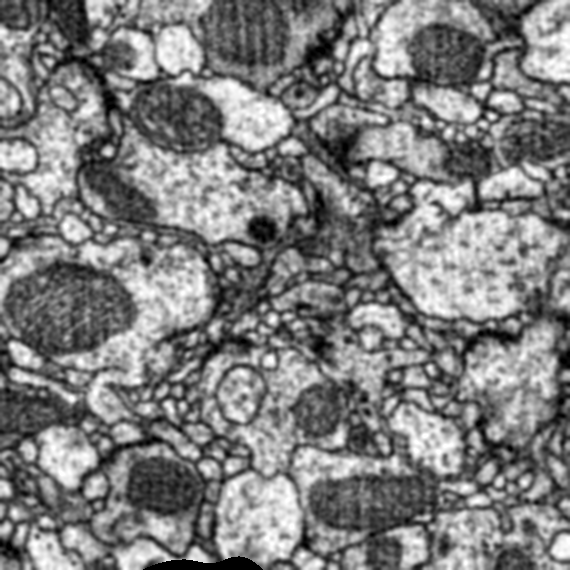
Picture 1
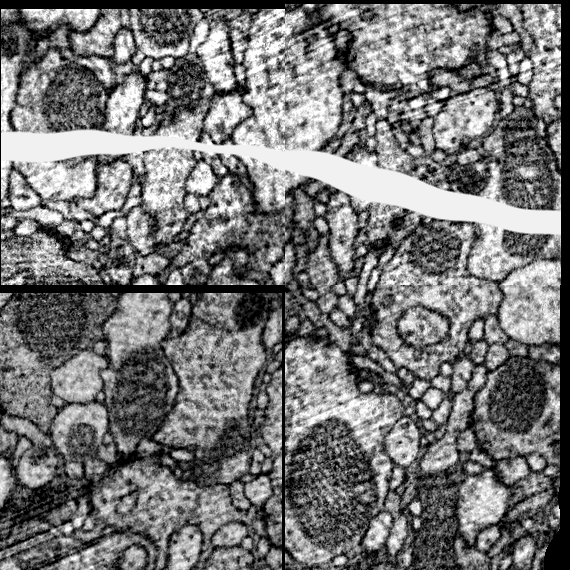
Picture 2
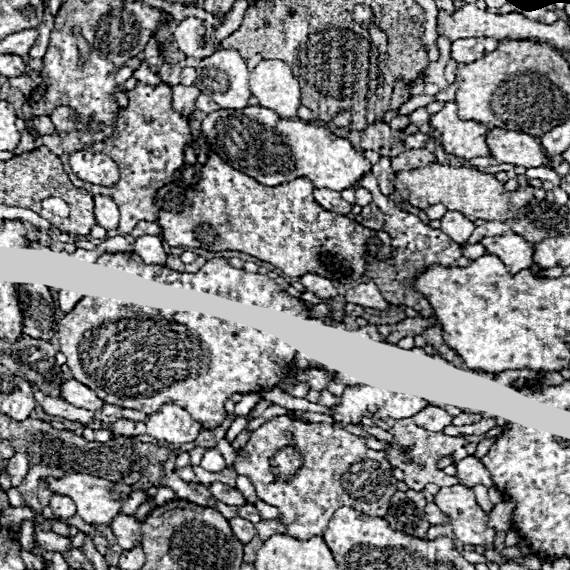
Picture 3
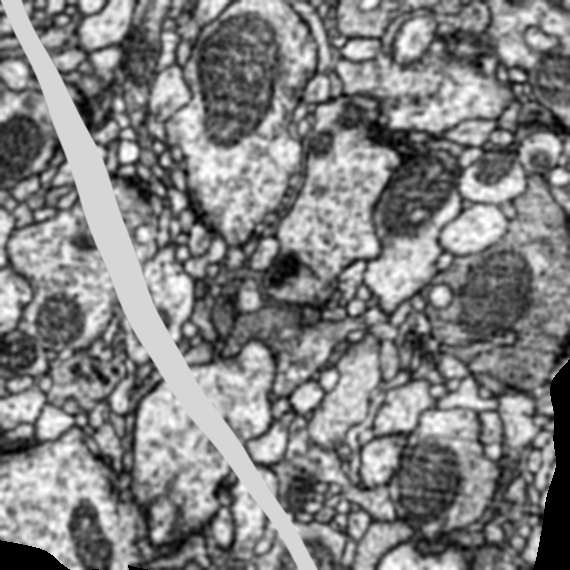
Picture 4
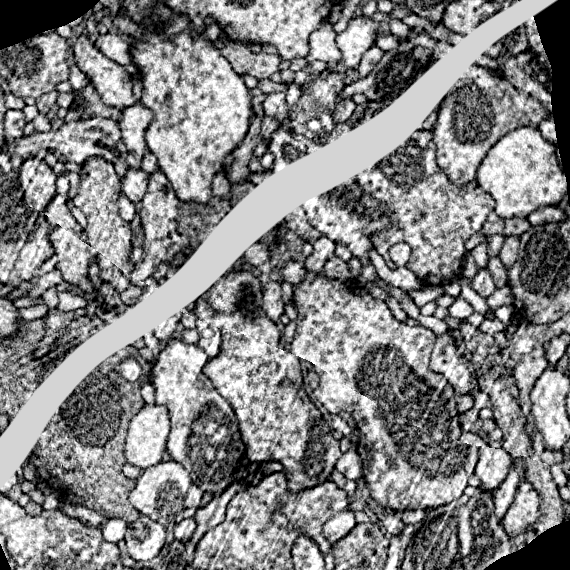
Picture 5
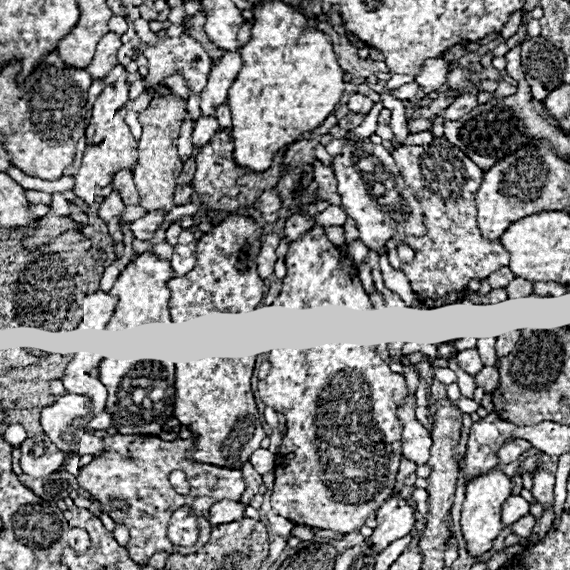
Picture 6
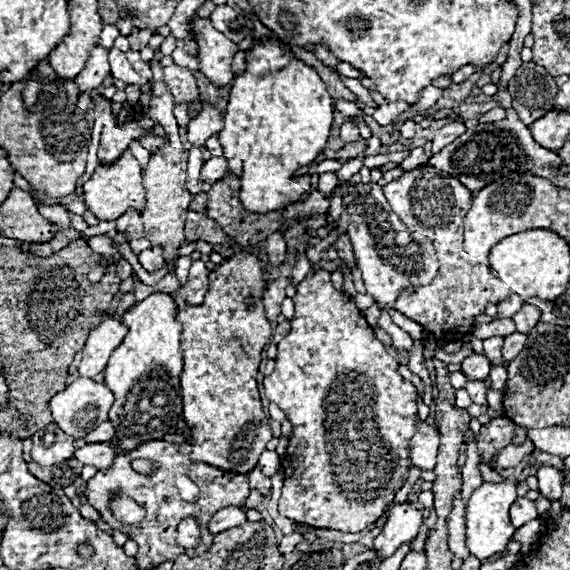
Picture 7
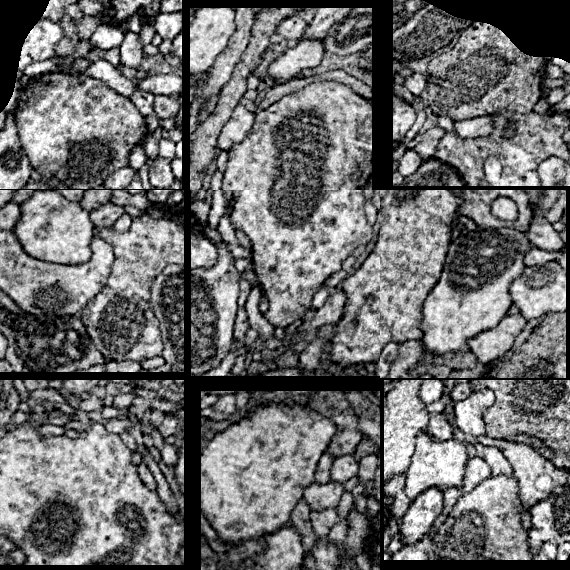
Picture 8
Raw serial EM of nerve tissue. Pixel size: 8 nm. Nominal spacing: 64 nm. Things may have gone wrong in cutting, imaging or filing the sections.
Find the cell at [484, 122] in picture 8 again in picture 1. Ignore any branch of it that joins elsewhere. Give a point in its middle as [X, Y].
[28, 206]

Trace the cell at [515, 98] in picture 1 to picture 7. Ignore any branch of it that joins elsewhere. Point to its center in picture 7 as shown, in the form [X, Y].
[97, 69]

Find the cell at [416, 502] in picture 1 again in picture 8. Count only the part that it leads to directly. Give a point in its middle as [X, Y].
[44, 289]

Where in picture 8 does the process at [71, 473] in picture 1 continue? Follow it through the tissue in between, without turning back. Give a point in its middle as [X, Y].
[207, 32]

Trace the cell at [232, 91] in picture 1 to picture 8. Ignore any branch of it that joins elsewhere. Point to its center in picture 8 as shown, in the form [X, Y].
[470, 296]

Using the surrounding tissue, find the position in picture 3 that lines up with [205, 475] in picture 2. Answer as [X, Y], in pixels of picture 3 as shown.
[173, 197]

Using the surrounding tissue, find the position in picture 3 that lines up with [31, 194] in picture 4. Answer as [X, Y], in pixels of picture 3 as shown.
[244, 522]

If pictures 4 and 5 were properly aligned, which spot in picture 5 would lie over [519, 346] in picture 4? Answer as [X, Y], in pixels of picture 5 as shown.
[22, 357]

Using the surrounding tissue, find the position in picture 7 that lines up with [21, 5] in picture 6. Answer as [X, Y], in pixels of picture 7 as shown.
[13, 9]

